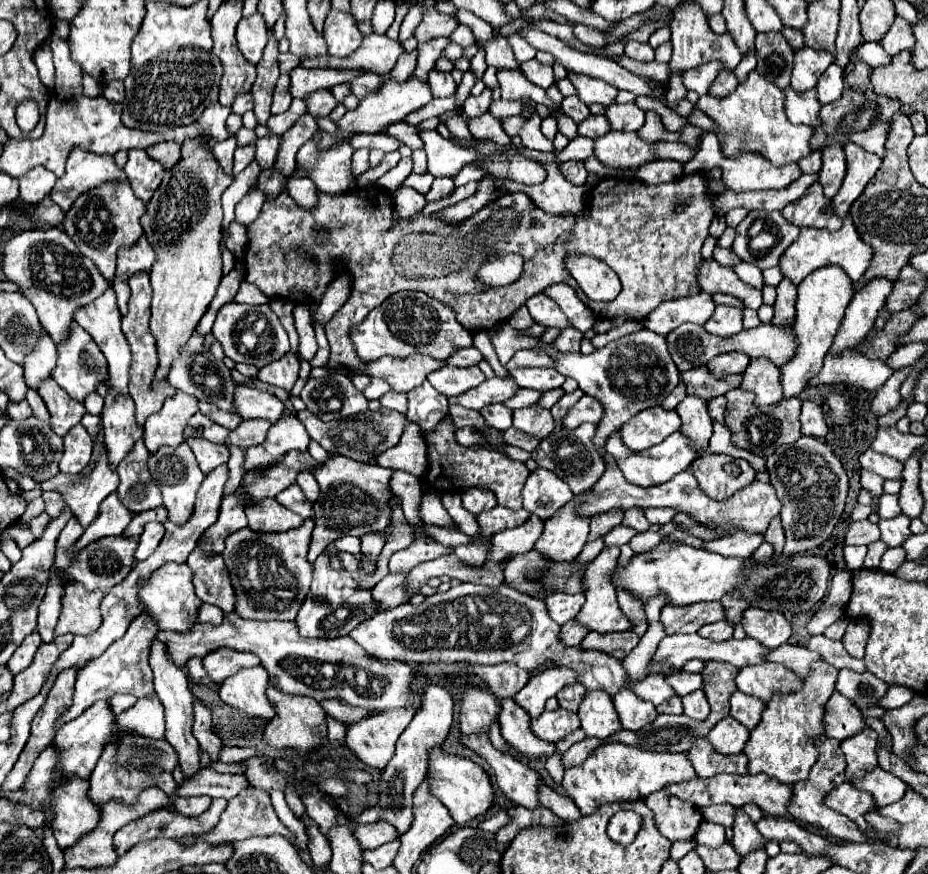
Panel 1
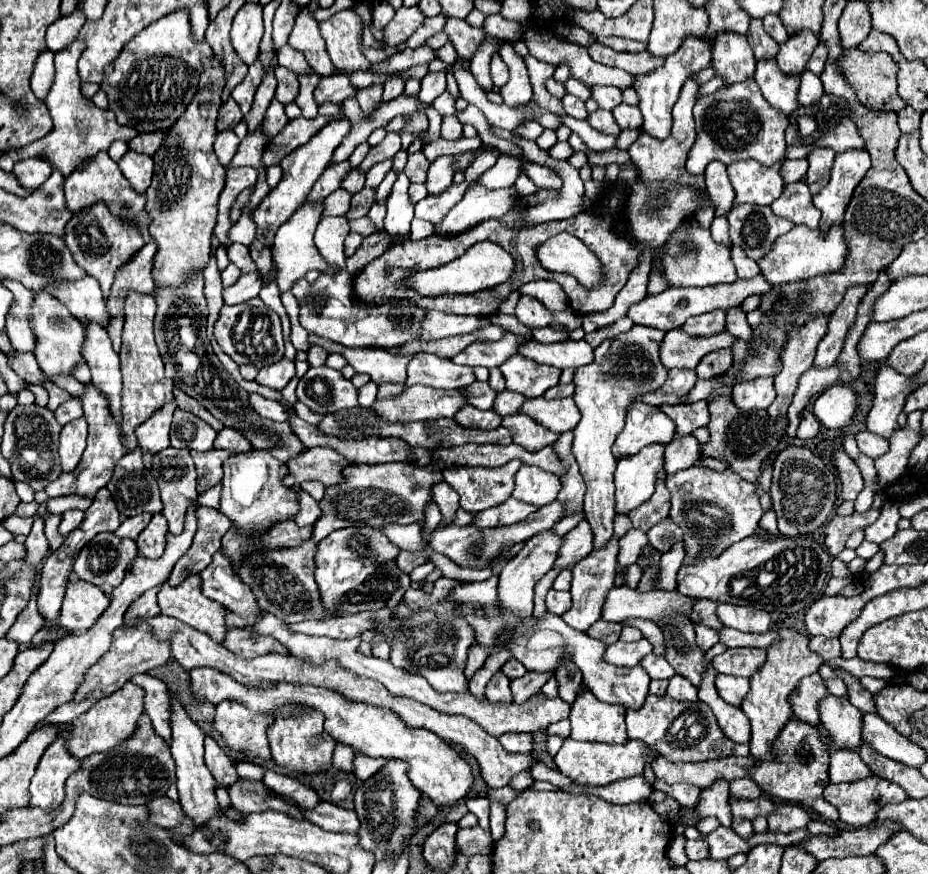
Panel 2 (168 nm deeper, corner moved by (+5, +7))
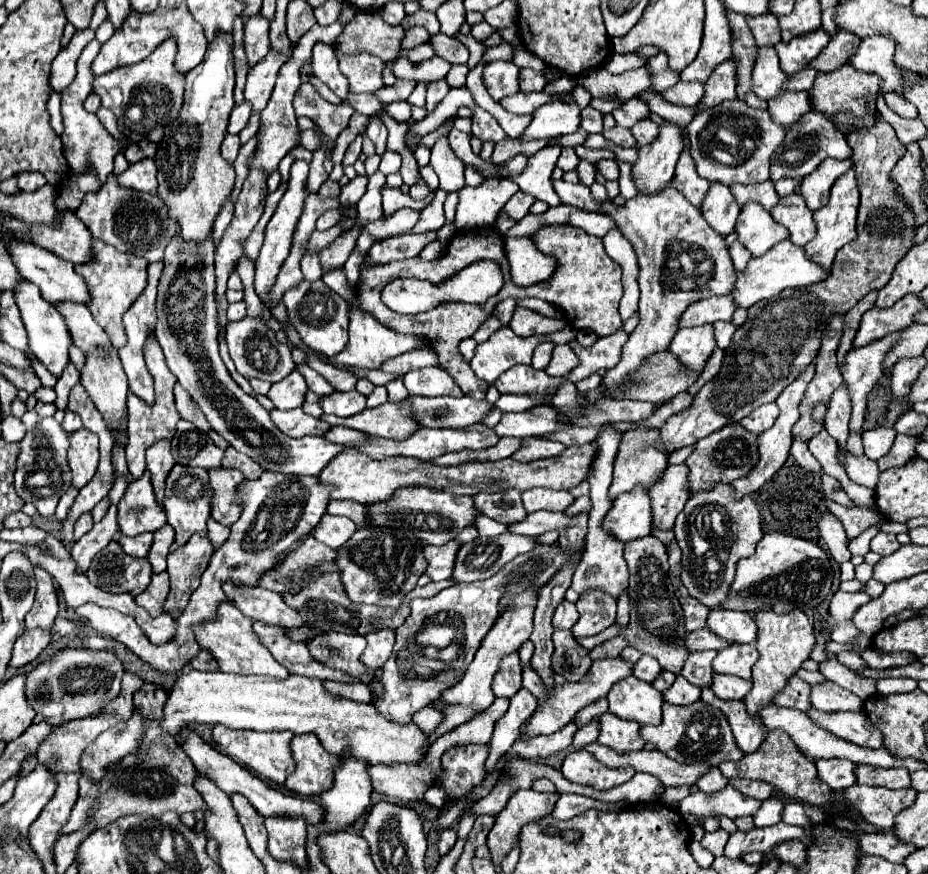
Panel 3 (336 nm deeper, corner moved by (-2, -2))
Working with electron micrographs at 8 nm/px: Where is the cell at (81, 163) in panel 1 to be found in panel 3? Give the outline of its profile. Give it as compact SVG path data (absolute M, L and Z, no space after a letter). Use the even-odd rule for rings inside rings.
M111 174L97 192L85 194L75 214L95 238L103 238L107 244L115 246L121 252L143 256L147 262L163 260L163 252L177 232L177 224L167 216L167 206L161 202L159 196L141 194L137 190L123 188L117 184L115 174ZM161 214L165 214L165 218L161 218Z

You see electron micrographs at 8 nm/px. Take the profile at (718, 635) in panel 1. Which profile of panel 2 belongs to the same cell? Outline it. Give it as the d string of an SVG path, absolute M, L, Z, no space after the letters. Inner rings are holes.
M696 625L696 645L702 651L708 651L712 645L716 645L716 631L706 625Z

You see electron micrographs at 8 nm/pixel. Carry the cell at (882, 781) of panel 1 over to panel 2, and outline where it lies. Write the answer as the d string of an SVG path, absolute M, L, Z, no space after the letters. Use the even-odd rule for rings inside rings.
M840 749L830 753L830 763L828 763L828 775L832 783L848 783L848 781L858 781L864 779L870 773L868 765L860 759L858 751L848 751Z

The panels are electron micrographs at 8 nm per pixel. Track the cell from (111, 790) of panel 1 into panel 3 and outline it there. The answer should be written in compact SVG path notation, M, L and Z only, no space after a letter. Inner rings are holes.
M127 672L123 676L123 682L121 682L121 694L109 702L105 708L111 708L109 712L103 712L95 718L83 718L83 720L73 720L73 722L67 722L67 724L61 724L61 726L55 726L47 738L43 738L43 742L39 744L37 748L37 762L55 762L55 766L59 766L59 772L73 773L81 772L79 767L79 761L81 754L85 752L85 748L105 730L109 728L115 728L119 724L125 724L131 716L133 716L133 694L143 686L143 680L131 672Z

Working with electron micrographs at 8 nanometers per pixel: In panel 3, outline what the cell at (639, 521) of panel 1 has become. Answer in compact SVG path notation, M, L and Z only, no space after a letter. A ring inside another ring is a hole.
M647 536L647 538L635 538L631 542L625 544L625 560L629 564L629 598L631 598L631 622L625 630L625 640L629 642L627 646L633 646L645 654L651 654L653 658L657 658L657 662L661 664L663 670L671 670L675 676L681 674L681 668L683 668L683 662L689 658L689 650L685 646L685 636L687 636L687 630L683 626L683 610L681 610L681 604L675 596L675 588L671 584L671 578L669 578L669 562L667 562L667 554L665 554L665 546L663 542L659 542L657 538L653 536Z

